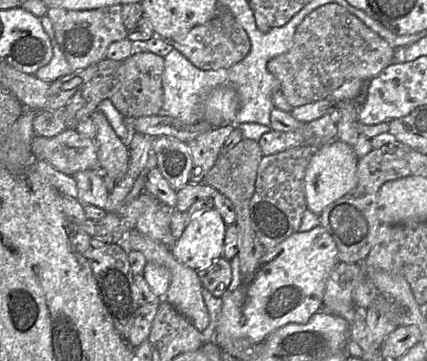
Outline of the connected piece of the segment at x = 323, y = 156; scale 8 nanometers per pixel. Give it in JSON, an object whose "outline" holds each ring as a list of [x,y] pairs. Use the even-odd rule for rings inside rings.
{"outline":[[[334,140],[320,146],[313,154],[305,172],[305,198],[307,208],[320,215],[324,209],[357,185],[358,157],[345,142]]]}

